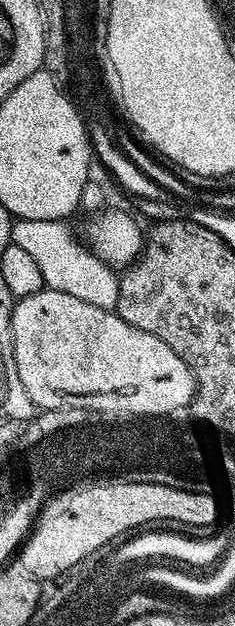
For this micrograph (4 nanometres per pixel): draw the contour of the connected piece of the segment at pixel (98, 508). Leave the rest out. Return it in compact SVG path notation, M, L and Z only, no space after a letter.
M129 483L128 486L97 487L68 493L52 505L43 507L36 518L18 559L34 571L41 582L48 583L51 577L71 574L72 568L86 560L99 549L111 546L115 537L123 538L130 527L137 523L152 521L156 517L174 519L177 527L187 527L199 521L214 523L218 520L216 501L211 492L179 490L178 487L155 485L154 483Z

